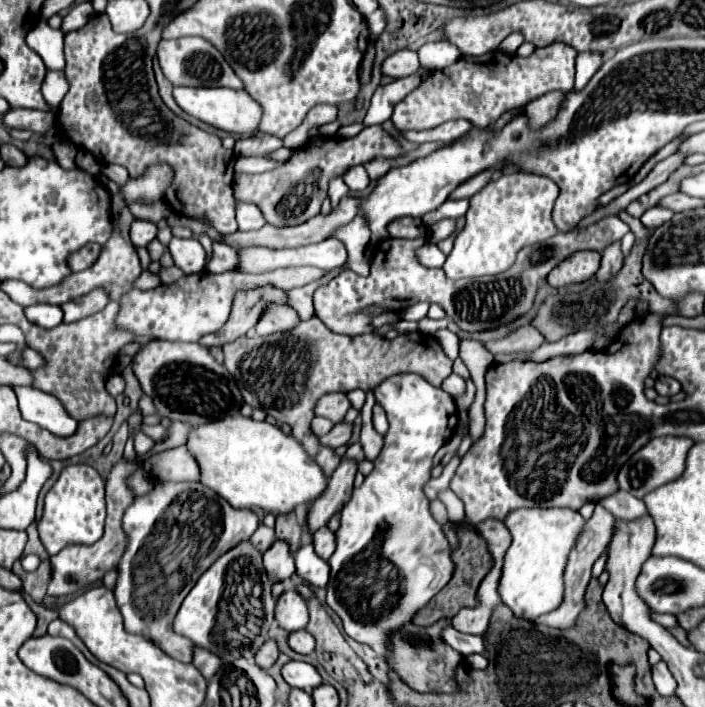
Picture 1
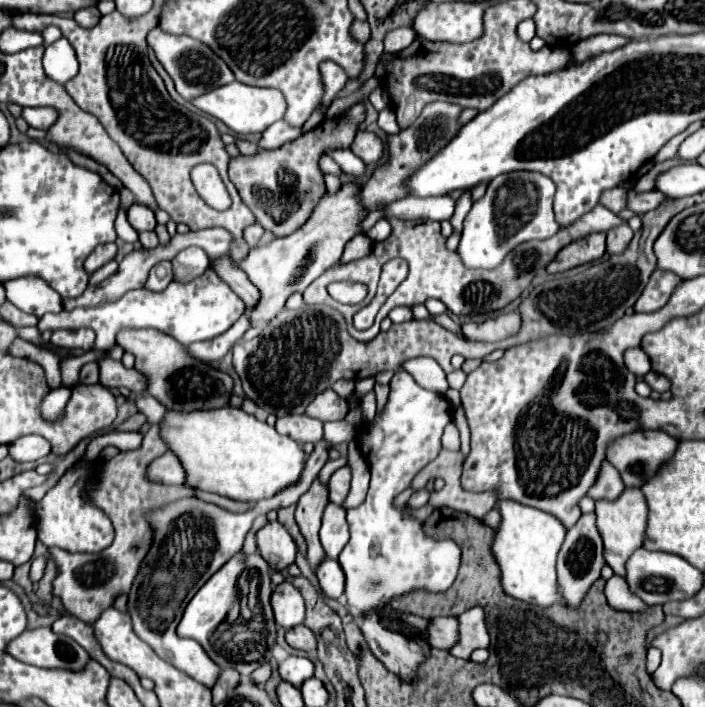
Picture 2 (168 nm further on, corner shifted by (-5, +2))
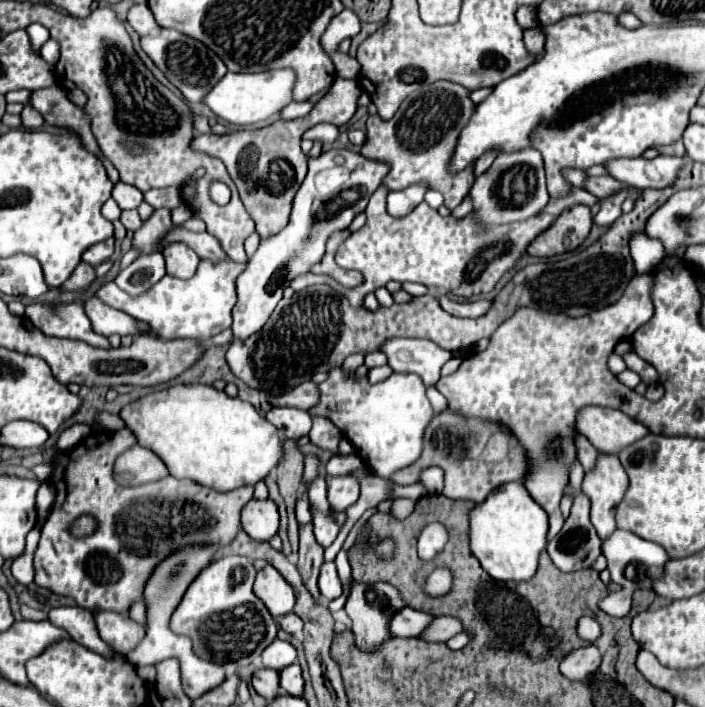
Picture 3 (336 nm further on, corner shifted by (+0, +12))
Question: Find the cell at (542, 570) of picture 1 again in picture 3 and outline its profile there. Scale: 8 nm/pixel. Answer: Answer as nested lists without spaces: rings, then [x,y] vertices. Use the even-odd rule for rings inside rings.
[[[507,482],[471,512],[471,550],[495,580],[527,582],[537,574],[539,554],[547,546],[549,518],[547,512],[529,496],[521,482]]]

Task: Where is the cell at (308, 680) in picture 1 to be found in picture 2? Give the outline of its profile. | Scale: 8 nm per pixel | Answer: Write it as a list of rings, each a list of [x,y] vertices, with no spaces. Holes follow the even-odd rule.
[[[288,656],[278,664],[278,674],[282,680],[290,682],[292,686],[300,686],[306,678],[312,678],[314,664],[308,658],[300,656]]]

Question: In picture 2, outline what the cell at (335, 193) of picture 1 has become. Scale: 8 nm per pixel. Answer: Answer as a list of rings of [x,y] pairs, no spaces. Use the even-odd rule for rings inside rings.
[[[322,154],[322,156],[320,156],[318,166],[320,166],[320,170],[322,170],[322,172],[330,172],[330,174],[340,176],[340,168],[338,168],[338,164],[336,164],[328,154]]]

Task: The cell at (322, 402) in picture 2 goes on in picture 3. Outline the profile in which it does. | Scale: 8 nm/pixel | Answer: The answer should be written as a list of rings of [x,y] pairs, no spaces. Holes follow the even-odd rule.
[[[303,382],[299,388],[293,388],[287,392],[287,396],[279,396],[279,400],[273,400],[273,406],[295,406],[301,410],[311,410],[319,404],[321,392],[315,382]]]

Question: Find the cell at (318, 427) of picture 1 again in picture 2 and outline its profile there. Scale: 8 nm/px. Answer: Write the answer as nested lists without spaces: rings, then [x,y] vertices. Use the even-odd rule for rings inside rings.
[[[306,414],[278,418],[276,420],[276,430],[280,434],[290,436],[298,444],[306,444],[306,442],[316,444],[316,442],[322,440],[322,422],[314,420],[314,418],[306,416]]]

